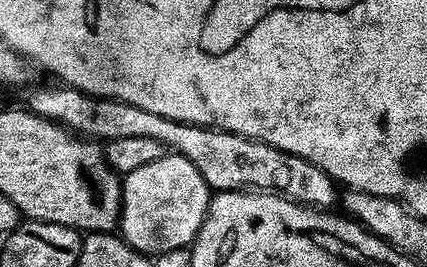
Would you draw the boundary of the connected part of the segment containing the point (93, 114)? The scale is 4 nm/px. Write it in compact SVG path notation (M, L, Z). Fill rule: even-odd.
M52 84L41 86L29 94L27 109L31 114L55 122L58 126L72 130L74 134L90 140L97 139L108 144L115 140L127 140L127 136L147 136L159 140L159 144L175 154L182 154L195 168L210 188L210 191L256 190L272 192L289 198L292 202L302 202L314 208L329 208L338 201L339 190L332 178L315 164L294 154L283 152L266 142L248 138L242 134L232 134L226 130L215 130L208 126L192 126L189 122L176 122L147 112L147 108L135 108L135 104L120 102L114 98L96 98L72 86Z

